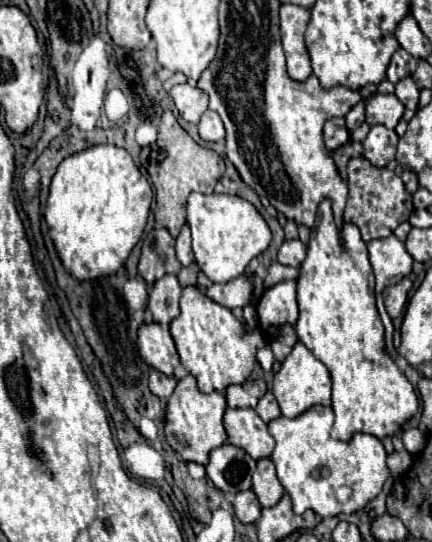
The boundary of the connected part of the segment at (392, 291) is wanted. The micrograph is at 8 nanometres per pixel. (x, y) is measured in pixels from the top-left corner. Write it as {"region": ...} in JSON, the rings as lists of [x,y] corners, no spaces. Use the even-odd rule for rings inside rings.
{"region":[[[404,277],[400,283],[396,285],[390,285],[382,291],[382,297],[384,297],[384,307],[388,311],[388,315],[392,319],[400,317],[402,311],[404,311],[404,305],[408,301],[408,293],[412,289],[412,281],[408,277]]]}

